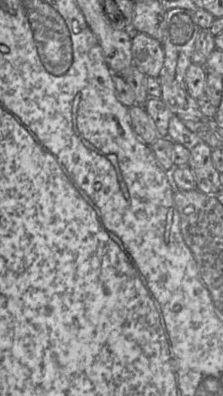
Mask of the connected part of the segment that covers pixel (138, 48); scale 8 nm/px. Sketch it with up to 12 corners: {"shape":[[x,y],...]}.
{"shape":[[139,32],[131,39],[133,65],[158,78],[164,67],[161,43]]}

